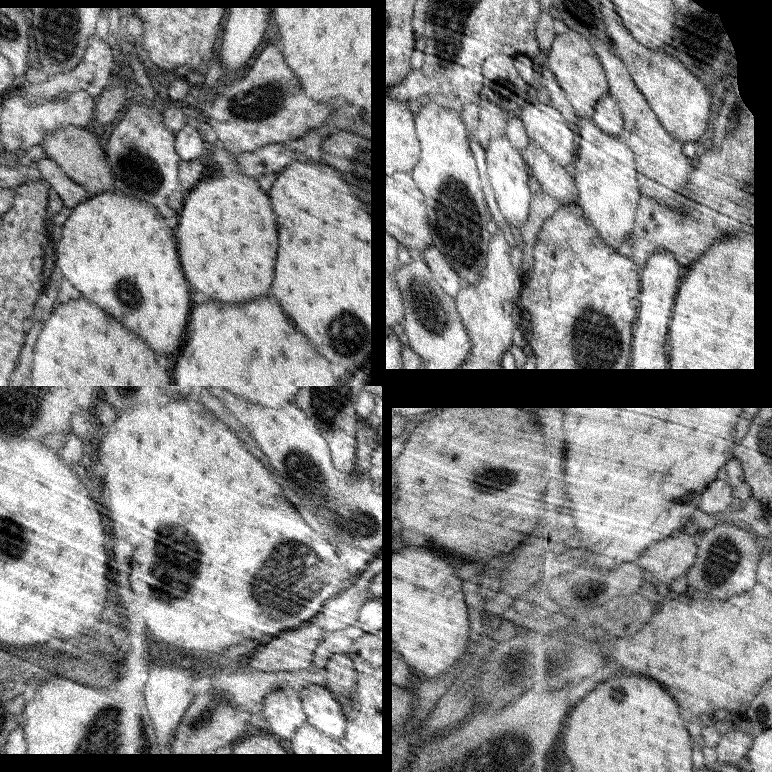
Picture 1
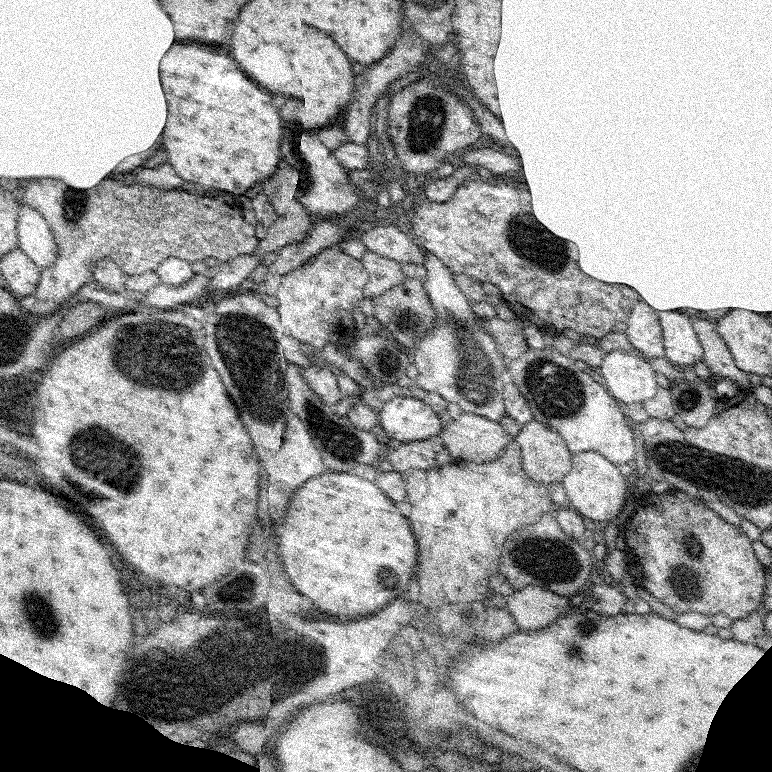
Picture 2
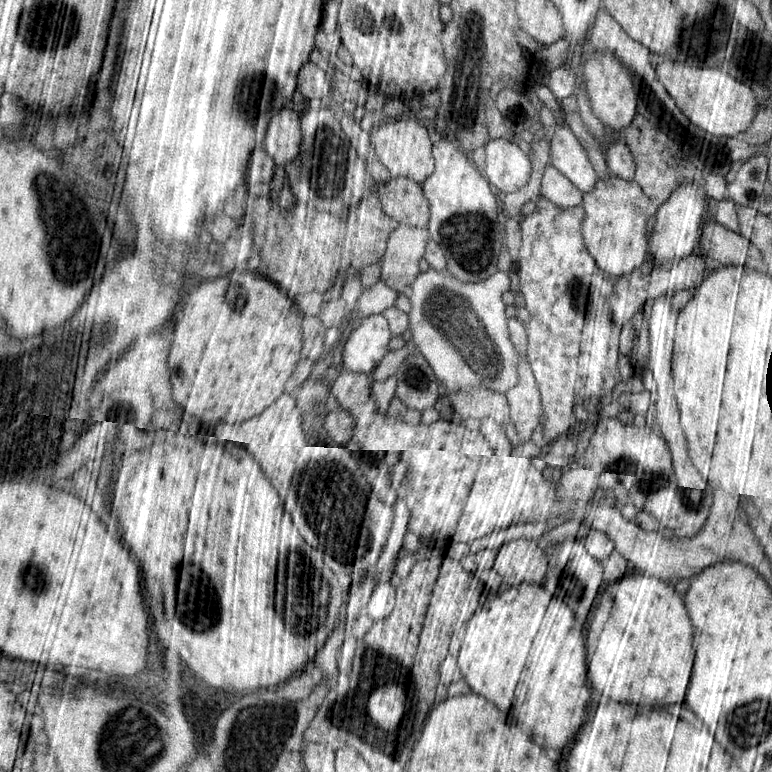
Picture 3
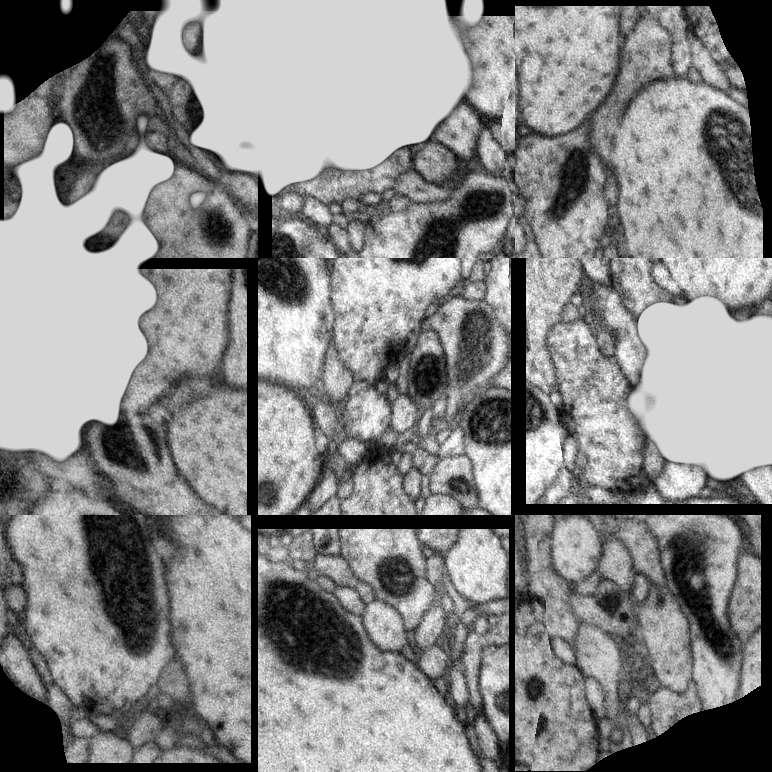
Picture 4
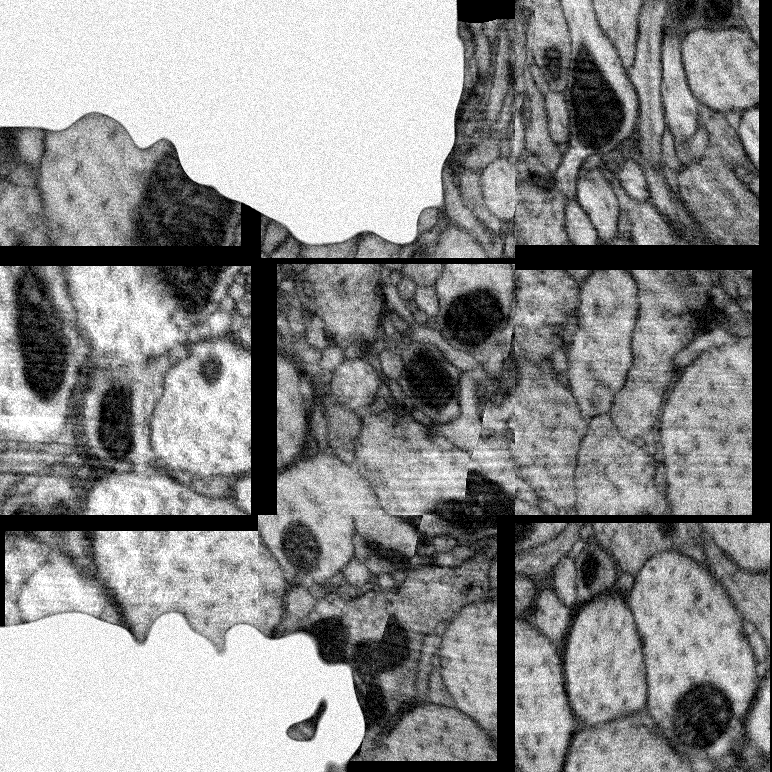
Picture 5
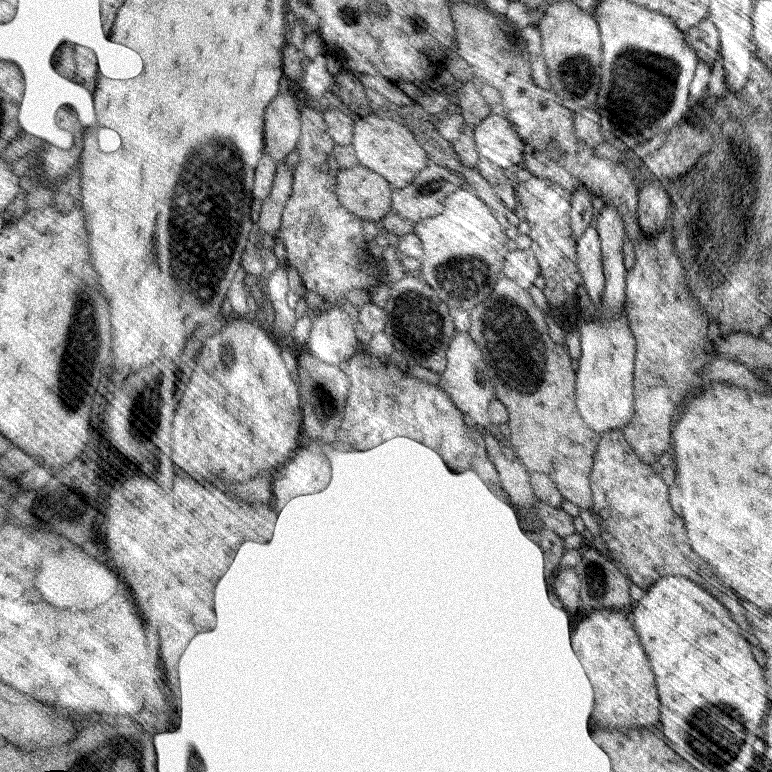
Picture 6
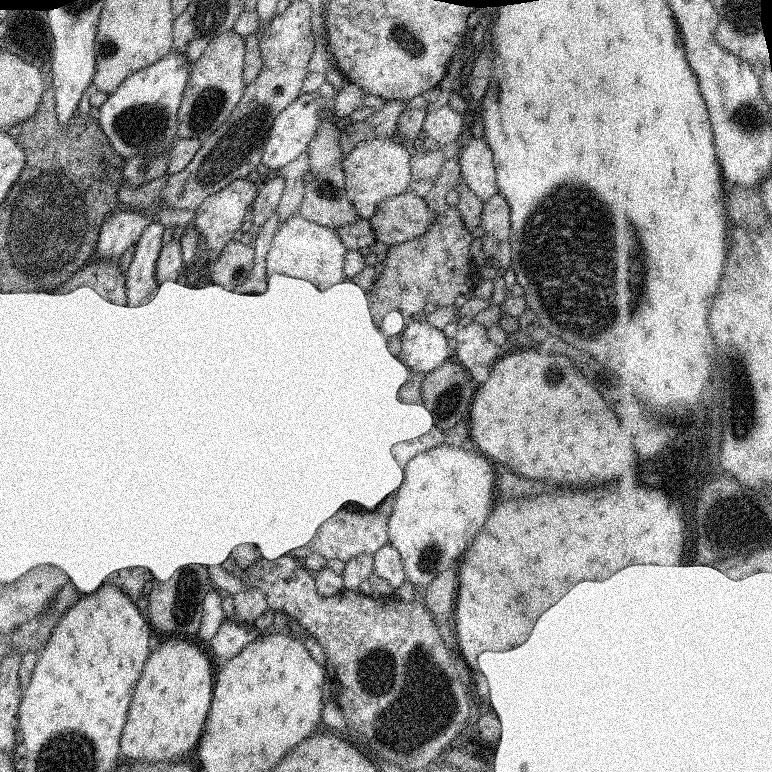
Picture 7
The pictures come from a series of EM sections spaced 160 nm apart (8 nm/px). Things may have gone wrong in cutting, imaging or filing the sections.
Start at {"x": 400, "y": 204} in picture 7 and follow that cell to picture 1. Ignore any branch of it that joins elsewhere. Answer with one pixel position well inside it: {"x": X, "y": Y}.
{"x": 402, "y": 207}

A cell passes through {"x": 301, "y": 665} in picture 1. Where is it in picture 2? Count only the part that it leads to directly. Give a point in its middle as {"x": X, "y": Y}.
{"x": 79, "y": 318}

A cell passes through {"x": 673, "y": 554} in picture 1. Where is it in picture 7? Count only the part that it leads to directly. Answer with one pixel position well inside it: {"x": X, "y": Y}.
{"x": 476, "y": 168}

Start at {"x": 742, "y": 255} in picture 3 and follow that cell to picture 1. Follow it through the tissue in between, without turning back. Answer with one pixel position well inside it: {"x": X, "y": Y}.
{"x": 662, "y": 162}

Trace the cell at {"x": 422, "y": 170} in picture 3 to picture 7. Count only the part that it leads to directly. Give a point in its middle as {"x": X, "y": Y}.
{"x": 377, "y": 169}

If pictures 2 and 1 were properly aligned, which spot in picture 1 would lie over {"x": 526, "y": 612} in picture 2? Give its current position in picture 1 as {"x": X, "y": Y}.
{"x": 666, "y": 562}

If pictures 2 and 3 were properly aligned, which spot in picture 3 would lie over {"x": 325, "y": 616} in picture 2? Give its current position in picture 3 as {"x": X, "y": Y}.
{"x": 166, "y": 325}

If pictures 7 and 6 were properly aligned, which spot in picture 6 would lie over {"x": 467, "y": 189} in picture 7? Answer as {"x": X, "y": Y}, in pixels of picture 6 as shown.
{"x": 291, "y": 150}

